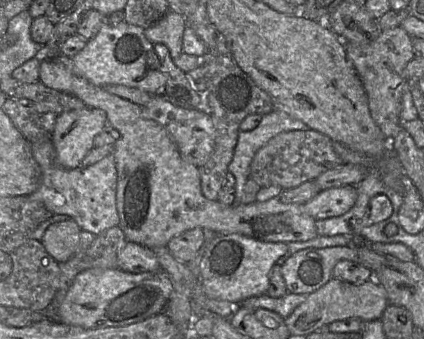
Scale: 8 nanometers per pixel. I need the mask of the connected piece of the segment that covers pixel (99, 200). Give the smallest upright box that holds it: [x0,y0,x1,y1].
[29,138,119,235]

